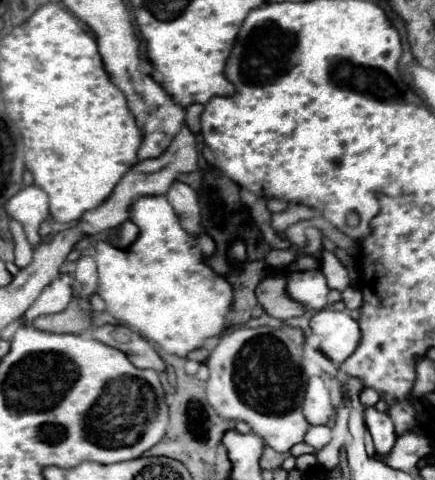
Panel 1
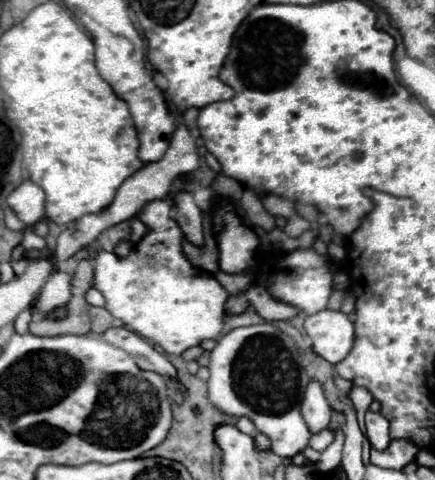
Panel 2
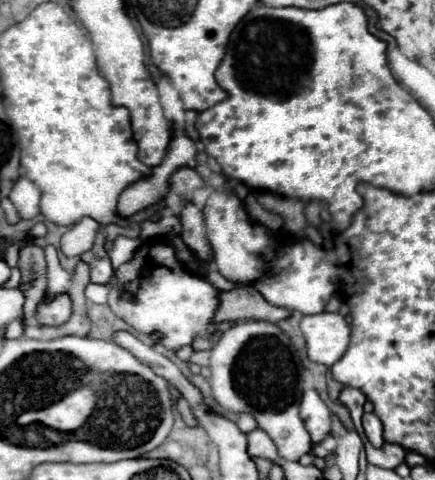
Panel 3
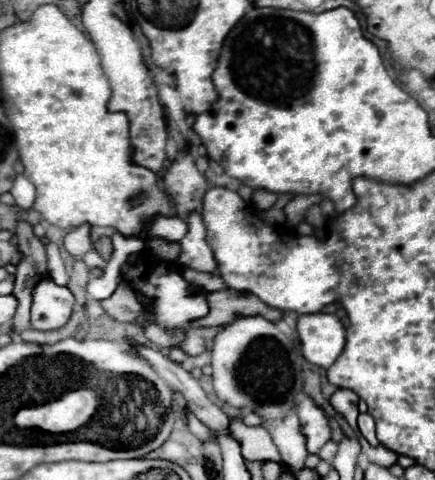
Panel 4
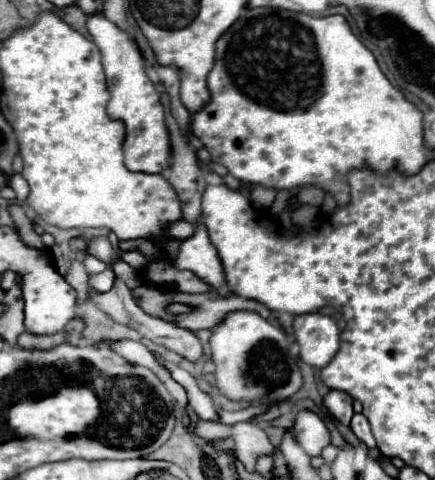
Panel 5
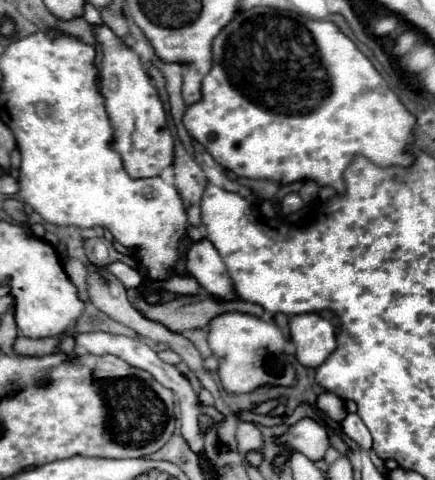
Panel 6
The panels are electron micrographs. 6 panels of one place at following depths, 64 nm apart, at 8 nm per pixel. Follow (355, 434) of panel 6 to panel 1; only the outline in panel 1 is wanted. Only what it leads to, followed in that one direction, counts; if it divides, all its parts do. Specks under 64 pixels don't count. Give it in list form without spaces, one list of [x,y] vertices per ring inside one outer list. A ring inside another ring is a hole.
[[[374,406],[366,410],[366,426],[372,434],[374,446],[376,446],[376,454],[386,456],[394,442],[396,442],[396,434],[394,434],[394,424],[390,420],[390,416],[386,412],[378,412]]]

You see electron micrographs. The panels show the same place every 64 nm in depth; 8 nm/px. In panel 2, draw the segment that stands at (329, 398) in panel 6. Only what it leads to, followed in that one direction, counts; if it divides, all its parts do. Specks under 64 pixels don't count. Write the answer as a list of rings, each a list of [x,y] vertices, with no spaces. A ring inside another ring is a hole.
[[[354,386],[348,396],[350,396],[352,404],[354,404],[354,410],[356,410],[356,416],[358,416],[358,424],[364,430],[364,414],[366,414],[370,402],[372,402],[372,394],[366,388],[356,388]]]

